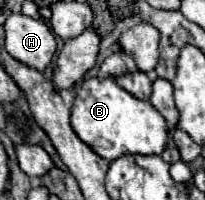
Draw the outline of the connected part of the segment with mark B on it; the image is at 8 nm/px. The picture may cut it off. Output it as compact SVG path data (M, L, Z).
M97 76L87 78L77 94L71 108L71 126L75 134L91 146L95 154L105 160L117 160L125 154L155 154L159 156L167 144L165 118L151 106L151 102L137 100L125 92L113 78Z

